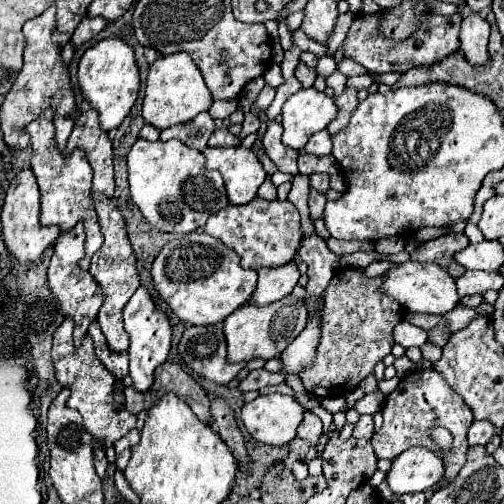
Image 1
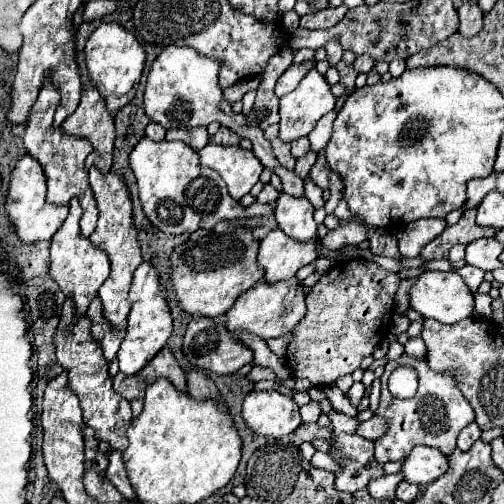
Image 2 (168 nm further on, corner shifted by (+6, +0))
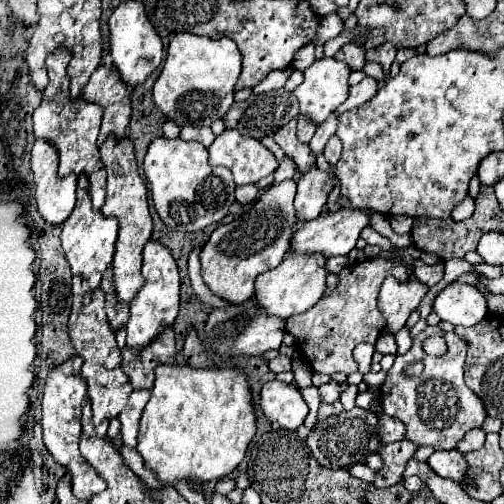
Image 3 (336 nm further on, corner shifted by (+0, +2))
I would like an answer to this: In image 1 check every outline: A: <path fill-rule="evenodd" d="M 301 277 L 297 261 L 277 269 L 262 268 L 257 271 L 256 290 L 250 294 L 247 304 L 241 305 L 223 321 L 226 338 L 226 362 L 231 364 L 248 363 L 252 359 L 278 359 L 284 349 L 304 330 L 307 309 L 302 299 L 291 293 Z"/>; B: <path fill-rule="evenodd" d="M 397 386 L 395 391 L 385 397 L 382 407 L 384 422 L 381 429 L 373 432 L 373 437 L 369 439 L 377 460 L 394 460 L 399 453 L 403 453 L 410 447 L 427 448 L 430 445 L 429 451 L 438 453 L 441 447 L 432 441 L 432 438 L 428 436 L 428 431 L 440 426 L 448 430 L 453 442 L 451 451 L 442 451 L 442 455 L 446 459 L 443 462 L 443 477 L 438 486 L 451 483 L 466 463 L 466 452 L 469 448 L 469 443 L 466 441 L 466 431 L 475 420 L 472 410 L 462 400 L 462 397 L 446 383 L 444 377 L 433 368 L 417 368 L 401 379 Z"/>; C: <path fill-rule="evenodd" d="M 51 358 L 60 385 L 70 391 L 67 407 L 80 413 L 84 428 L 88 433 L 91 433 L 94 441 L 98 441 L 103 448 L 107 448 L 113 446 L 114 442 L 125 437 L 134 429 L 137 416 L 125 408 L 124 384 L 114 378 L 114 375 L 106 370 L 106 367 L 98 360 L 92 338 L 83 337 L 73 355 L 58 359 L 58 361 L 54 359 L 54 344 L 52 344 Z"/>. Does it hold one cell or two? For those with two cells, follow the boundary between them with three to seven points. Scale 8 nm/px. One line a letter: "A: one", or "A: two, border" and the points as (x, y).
A: two, border (290, 294), (288, 293), (264, 306), (247, 304)
B: one
C: one

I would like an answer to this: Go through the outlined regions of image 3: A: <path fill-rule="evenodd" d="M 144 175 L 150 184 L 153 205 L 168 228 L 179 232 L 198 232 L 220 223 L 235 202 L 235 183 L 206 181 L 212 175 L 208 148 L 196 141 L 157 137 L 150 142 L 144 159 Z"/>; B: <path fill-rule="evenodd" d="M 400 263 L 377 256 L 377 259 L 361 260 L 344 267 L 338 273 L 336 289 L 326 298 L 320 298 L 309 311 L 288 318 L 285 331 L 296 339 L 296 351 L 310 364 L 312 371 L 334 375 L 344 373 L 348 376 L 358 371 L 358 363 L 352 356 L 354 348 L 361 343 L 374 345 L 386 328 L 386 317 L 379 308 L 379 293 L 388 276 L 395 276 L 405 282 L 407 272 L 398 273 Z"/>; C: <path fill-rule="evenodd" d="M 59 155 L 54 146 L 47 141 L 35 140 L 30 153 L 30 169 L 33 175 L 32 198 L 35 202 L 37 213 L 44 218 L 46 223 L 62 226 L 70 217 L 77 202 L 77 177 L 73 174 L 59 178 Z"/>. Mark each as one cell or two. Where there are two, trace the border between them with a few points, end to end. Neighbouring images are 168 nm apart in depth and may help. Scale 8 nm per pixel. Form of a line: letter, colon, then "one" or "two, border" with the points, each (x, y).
A: one
B: one
C: one

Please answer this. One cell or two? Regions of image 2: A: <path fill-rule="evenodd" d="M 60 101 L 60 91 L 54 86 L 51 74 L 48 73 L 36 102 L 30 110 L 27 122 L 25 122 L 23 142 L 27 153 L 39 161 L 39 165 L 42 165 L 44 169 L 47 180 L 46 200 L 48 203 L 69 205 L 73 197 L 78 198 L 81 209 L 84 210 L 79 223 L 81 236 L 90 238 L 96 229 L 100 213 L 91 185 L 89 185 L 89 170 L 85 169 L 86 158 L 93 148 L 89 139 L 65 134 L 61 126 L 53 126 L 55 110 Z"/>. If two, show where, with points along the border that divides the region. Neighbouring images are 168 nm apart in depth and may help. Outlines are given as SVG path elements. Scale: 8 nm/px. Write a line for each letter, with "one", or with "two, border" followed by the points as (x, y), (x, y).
A: one

